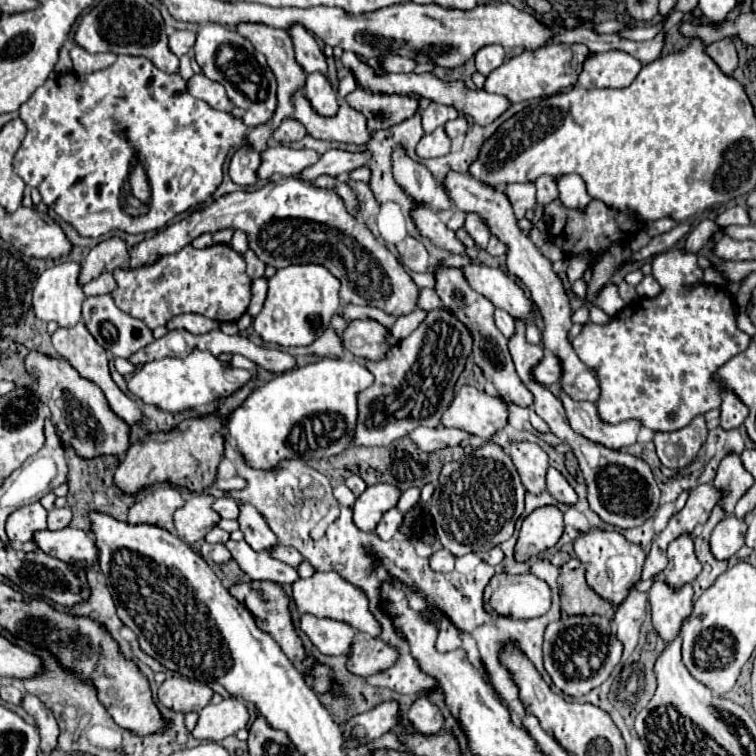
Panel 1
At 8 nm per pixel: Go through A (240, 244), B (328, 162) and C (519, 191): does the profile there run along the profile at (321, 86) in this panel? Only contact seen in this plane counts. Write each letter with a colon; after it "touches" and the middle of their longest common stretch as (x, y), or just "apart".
A: apart
B: apart
C: apart

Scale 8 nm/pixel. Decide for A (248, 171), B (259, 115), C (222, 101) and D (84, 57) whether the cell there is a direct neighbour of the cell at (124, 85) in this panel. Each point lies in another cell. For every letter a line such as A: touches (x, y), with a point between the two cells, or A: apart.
A: touches (233, 151)
B: touches (241, 118)
C: touches (205, 100)
D: touches (96, 70)

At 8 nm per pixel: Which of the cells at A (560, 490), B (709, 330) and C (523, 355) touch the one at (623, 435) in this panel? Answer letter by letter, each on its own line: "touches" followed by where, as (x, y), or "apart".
A: apart
B: touches (615, 423)
C: touches (582, 433)

